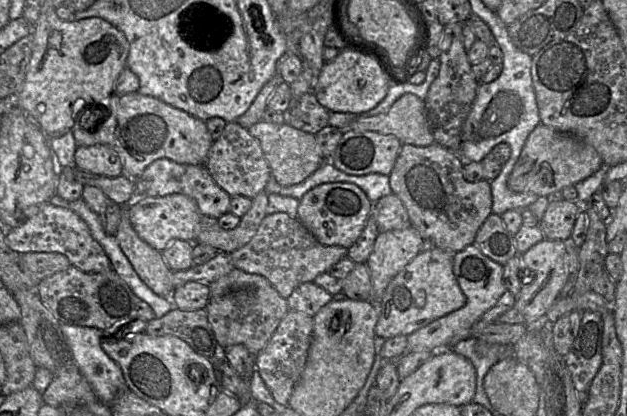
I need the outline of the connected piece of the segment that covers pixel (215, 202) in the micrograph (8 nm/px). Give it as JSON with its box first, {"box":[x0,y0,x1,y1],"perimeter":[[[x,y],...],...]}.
{"box":[133,158,232,219],"perimeter":[[[161,158],[153,161],[145,168],[141,176],[133,180],[136,186],[135,199],[139,197],[162,197],[179,193],[194,199],[203,216],[218,219],[230,212],[232,197],[215,183],[205,165],[178,164],[169,159]]]}

